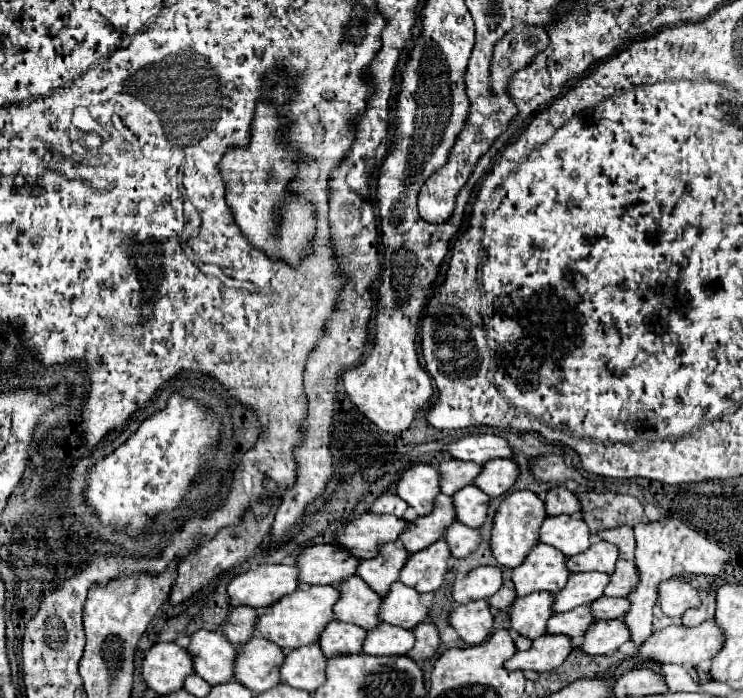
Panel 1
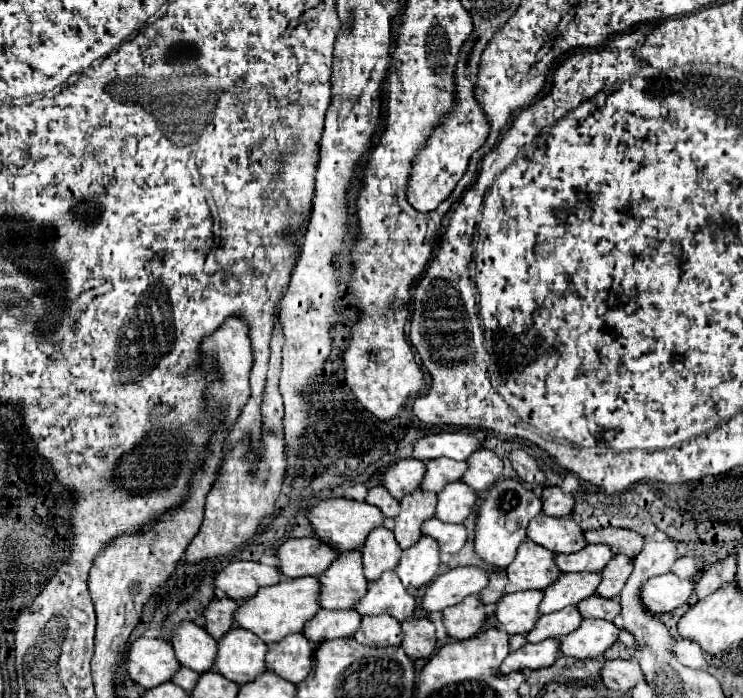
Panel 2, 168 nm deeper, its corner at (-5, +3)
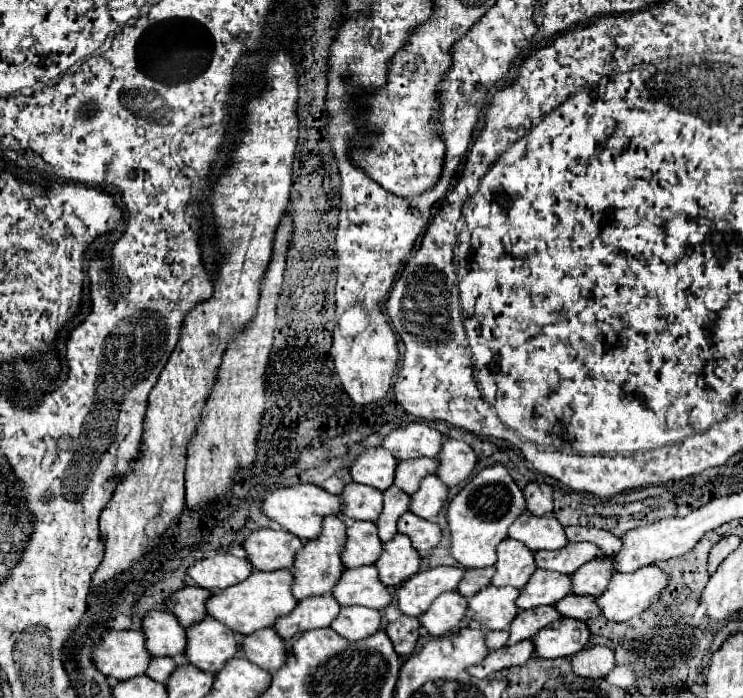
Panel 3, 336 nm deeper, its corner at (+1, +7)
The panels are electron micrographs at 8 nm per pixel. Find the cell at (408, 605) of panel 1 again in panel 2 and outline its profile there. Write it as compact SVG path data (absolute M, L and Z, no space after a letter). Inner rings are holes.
M383 572L377 580L367 584L367 592L355 604L355 610L361 616L389 614L401 622L413 616L415 598L403 588L395 572Z

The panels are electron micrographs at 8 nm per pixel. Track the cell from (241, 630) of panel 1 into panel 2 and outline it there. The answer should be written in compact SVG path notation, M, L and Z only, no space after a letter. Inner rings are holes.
M213 598L205 610L203 610L203 628L207 634L211 634L215 640L227 632L227 628L233 626L233 614L239 604L231 598Z

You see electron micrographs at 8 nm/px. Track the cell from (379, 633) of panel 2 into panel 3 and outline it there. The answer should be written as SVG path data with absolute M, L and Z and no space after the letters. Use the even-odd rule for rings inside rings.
M361 606L341 608L341 614L333 620L331 628L347 640L363 640L381 628L381 614L377 610Z

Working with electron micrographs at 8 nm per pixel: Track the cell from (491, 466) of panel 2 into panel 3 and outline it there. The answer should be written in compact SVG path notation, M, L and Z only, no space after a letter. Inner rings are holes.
M451 438L443 442L441 456L437 456L437 460L441 462L437 476L441 476L441 480L447 486L457 486L465 482L473 474L473 468L477 466L477 454L473 452L473 448L469 448L469 444L461 440Z

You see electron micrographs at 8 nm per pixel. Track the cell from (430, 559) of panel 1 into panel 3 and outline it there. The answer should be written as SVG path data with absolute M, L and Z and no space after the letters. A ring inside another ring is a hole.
M397 534L393 540L383 544L383 554L375 566L383 584L399 586L419 572L421 556L405 534Z

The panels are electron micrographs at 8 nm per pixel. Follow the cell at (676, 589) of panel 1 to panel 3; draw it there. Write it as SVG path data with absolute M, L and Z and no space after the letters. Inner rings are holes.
M659 566L639 568L631 574L615 574L609 588L597 598L603 616L621 622L645 612L669 586L669 576Z

